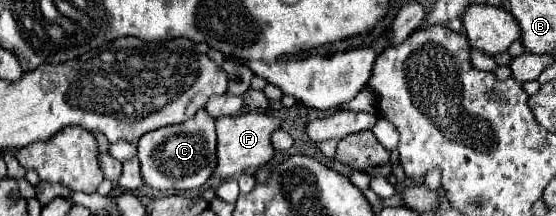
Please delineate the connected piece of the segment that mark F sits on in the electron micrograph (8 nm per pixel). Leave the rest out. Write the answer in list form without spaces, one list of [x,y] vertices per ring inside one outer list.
[[[246,113],[246,115],[234,115],[234,117],[220,117],[216,119],[216,135],[218,135],[218,145],[216,145],[216,169],[214,177],[220,181],[232,179],[238,173],[246,169],[258,169],[266,165],[274,149],[270,145],[270,133],[280,127],[280,119],[266,115],[266,113]]]

